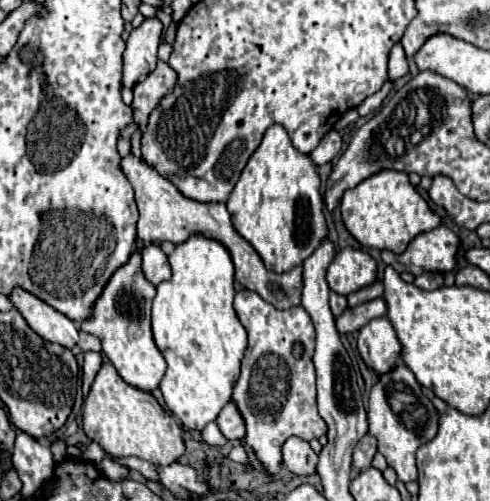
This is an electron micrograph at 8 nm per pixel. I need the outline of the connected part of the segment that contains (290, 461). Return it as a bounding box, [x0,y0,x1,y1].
[282,437,318,475]

